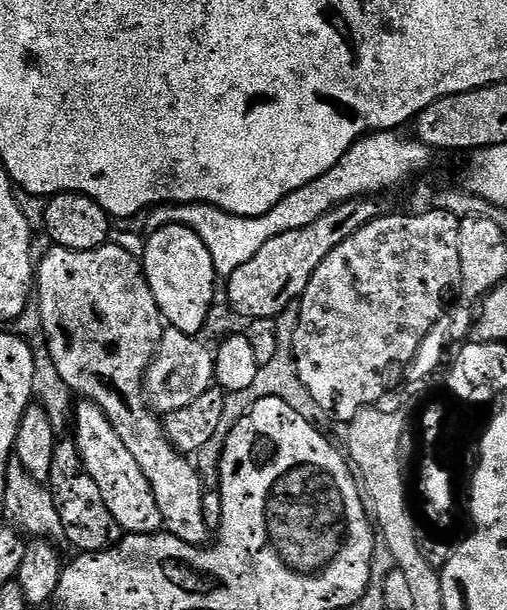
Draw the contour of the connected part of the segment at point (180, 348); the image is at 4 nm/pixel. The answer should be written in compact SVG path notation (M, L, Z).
M166 327L161 334L161 341L157 353L149 363L145 372L144 399L150 408L158 414L183 410L183 406L195 402L199 394L208 388L214 387L213 358L214 353L209 352L200 344L196 335L181 333L173 327Z

